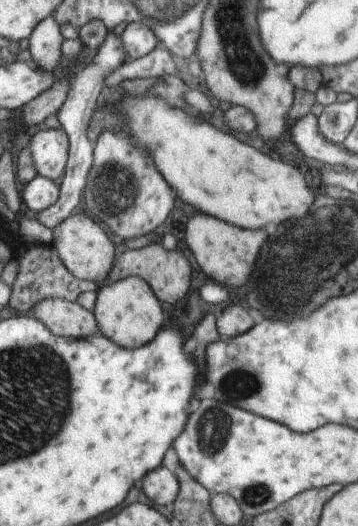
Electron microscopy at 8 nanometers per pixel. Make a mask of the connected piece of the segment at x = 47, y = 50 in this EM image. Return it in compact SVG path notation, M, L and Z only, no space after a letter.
M54 16L45 17L36 25L29 37L28 49L37 63L37 68L59 74L57 70L63 39L59 23Z

